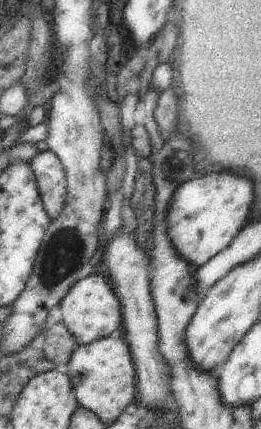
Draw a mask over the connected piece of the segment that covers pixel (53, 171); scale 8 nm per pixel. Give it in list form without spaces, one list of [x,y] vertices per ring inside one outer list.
[[[46,150],[34,155],[30,161],[30,167],[34,171],[34,177],[38,183],[44,209],[51,220],[56,219],[67,200],[67,179],[62,162],[53,151]]]

